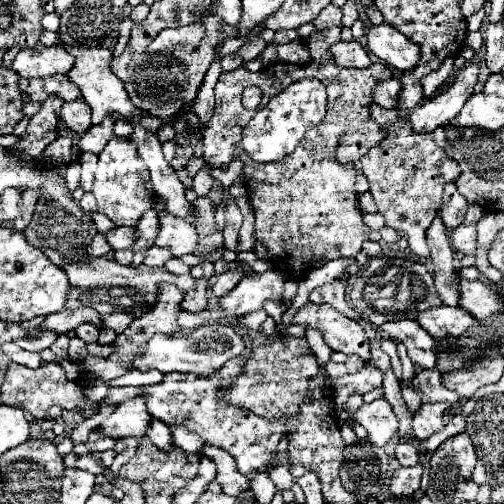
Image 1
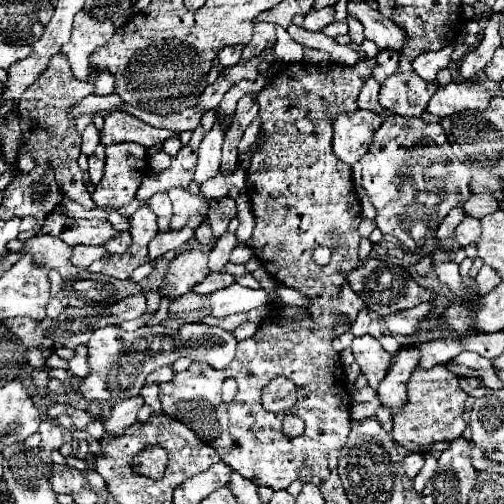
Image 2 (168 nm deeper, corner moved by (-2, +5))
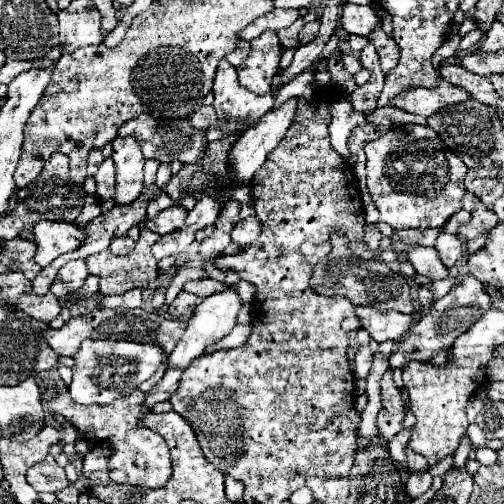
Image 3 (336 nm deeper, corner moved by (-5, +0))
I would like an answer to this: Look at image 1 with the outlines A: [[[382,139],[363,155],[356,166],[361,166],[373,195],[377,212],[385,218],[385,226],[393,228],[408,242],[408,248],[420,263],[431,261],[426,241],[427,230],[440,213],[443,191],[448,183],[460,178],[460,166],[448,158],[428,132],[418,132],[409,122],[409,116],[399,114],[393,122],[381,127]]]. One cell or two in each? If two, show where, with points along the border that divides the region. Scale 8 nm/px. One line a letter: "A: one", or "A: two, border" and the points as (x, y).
A: one

